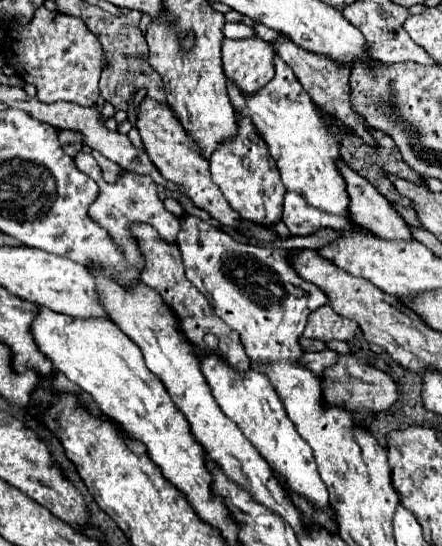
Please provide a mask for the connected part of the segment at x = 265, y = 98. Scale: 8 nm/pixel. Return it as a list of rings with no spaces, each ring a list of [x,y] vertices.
[[[274,55],[274,65],[274,79],[248,99],[240,95],[240,91],[232,83],[228,83],[228,95],[232,99],[232,105],[242,115],[250,117],[252,123],[258,127],[258,133],[266,141],[270,155],[276,159],[282,183],[288,191],[302,193],[310,207],[352,221],[348,211],[350,195],[346,191],[346,181],[336,163],[340,161],[342,137],[354,131],[342,123],[336,125],[336,119],[330,113],[320,109],[312,101],[312,97],[304,95],[300,81],[278,55]]]

